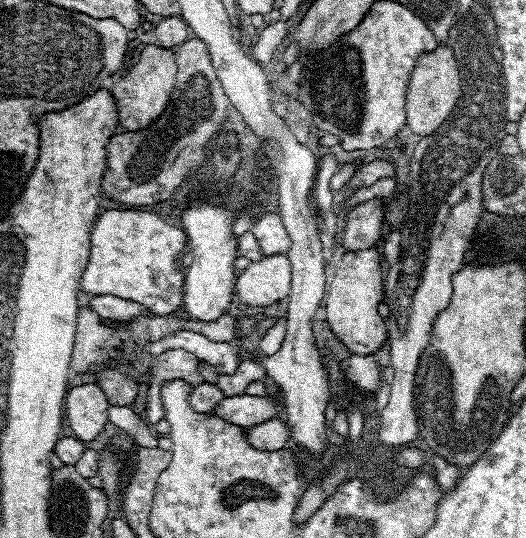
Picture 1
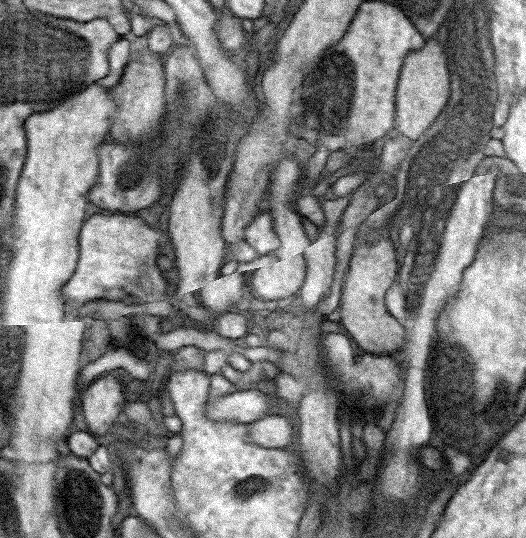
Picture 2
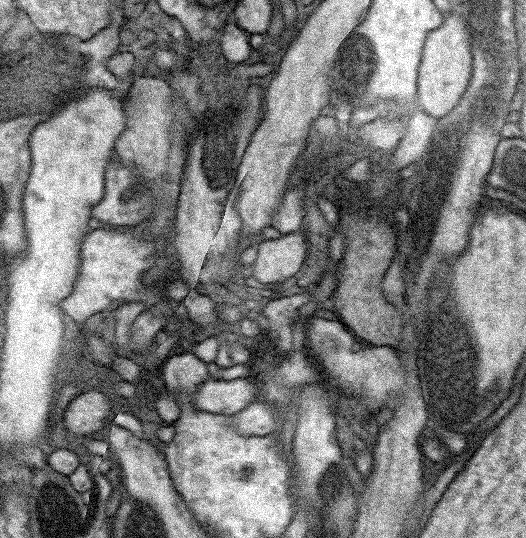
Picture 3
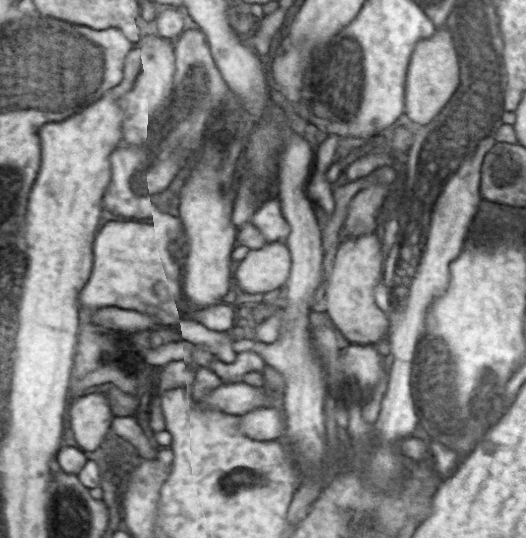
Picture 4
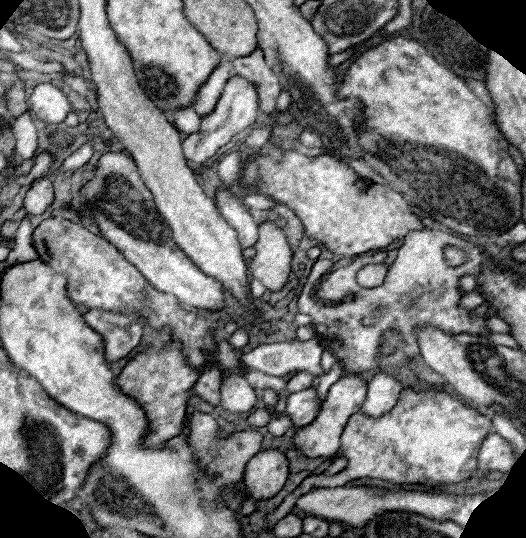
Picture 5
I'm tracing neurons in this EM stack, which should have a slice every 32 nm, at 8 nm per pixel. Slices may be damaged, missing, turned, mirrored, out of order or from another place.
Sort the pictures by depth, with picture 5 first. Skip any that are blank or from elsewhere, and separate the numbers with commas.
5, 3, 2, 4, 1

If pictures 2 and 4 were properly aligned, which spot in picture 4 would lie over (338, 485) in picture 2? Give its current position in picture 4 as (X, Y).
(324, 477)

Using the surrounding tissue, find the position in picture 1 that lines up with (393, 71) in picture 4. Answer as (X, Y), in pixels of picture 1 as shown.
(395, 82)

